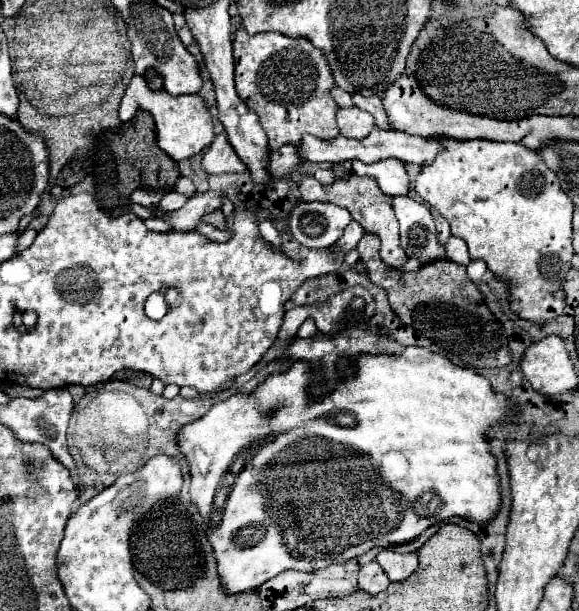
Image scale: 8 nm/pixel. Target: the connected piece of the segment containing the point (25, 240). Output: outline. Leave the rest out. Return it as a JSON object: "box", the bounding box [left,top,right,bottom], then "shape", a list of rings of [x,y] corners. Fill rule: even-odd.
{"box":[16,228,36,254],"shape":[[[28,228],[20,238],[18,238],[18,244],[16,244],[16,254],[20,254],[22,250],[26,250],[32,242],[34,242],[34,238],[36,238],[36,230],[32,230],[32,228]]]}

